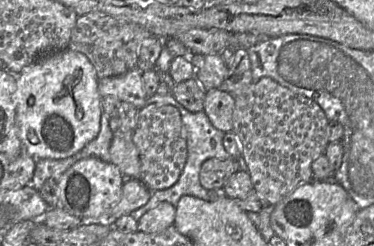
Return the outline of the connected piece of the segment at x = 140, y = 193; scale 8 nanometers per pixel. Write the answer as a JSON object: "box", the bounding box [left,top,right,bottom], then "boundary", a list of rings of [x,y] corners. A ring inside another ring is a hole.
{"box":[98,178,153,227],"boundary":[[[125,178],[121,200],[111,209],[108,218],[98,218],[98,223],[114,227],[117,218],[130,215],[134,210],[144,206],[152,193],[153,191],[140,179]]]}

